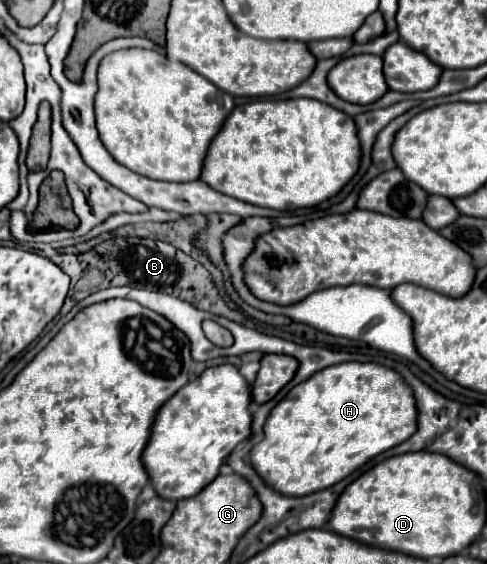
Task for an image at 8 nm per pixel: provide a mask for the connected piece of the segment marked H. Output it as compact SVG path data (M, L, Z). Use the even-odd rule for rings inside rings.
M343 362L329 366L293 388L293 398L281 400L269 414L265 436L249 452L249 464L261 480L285 496L307 496L343 480L373 456L397 446L413 434L413 394L403 378L375 362Z

